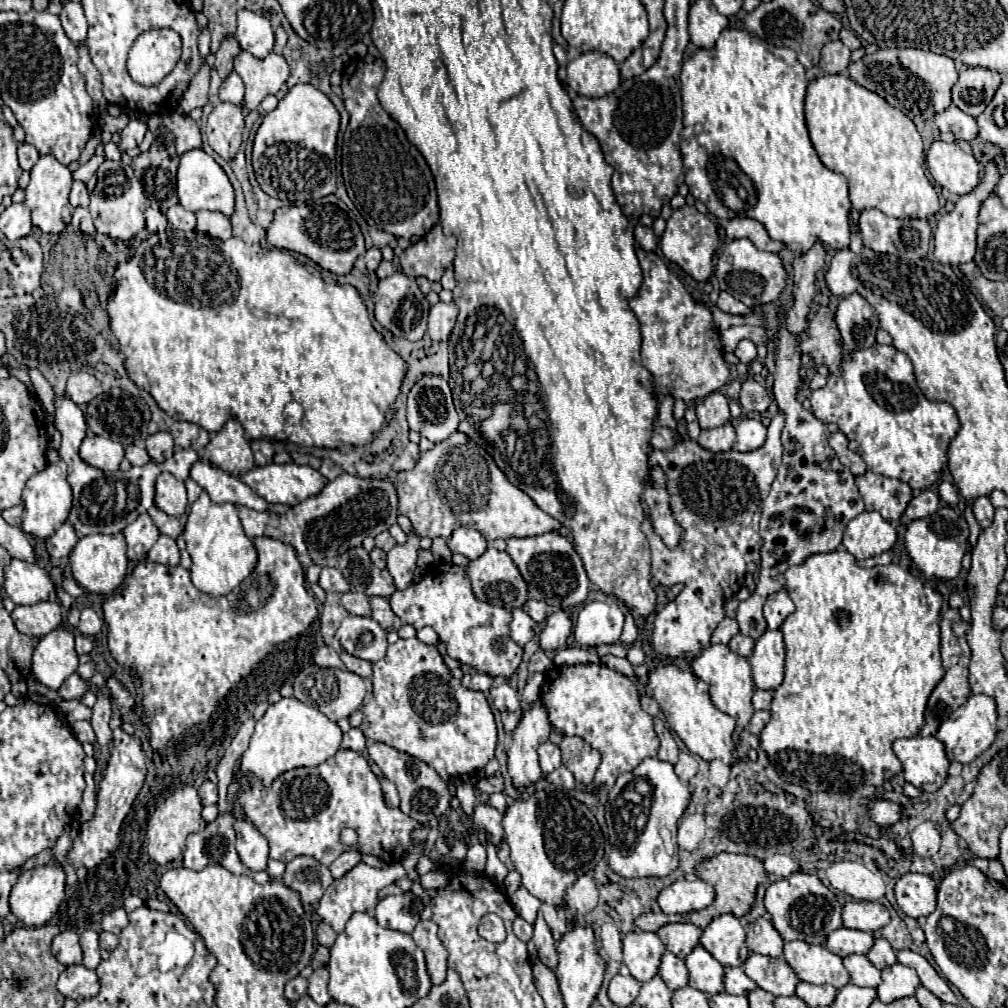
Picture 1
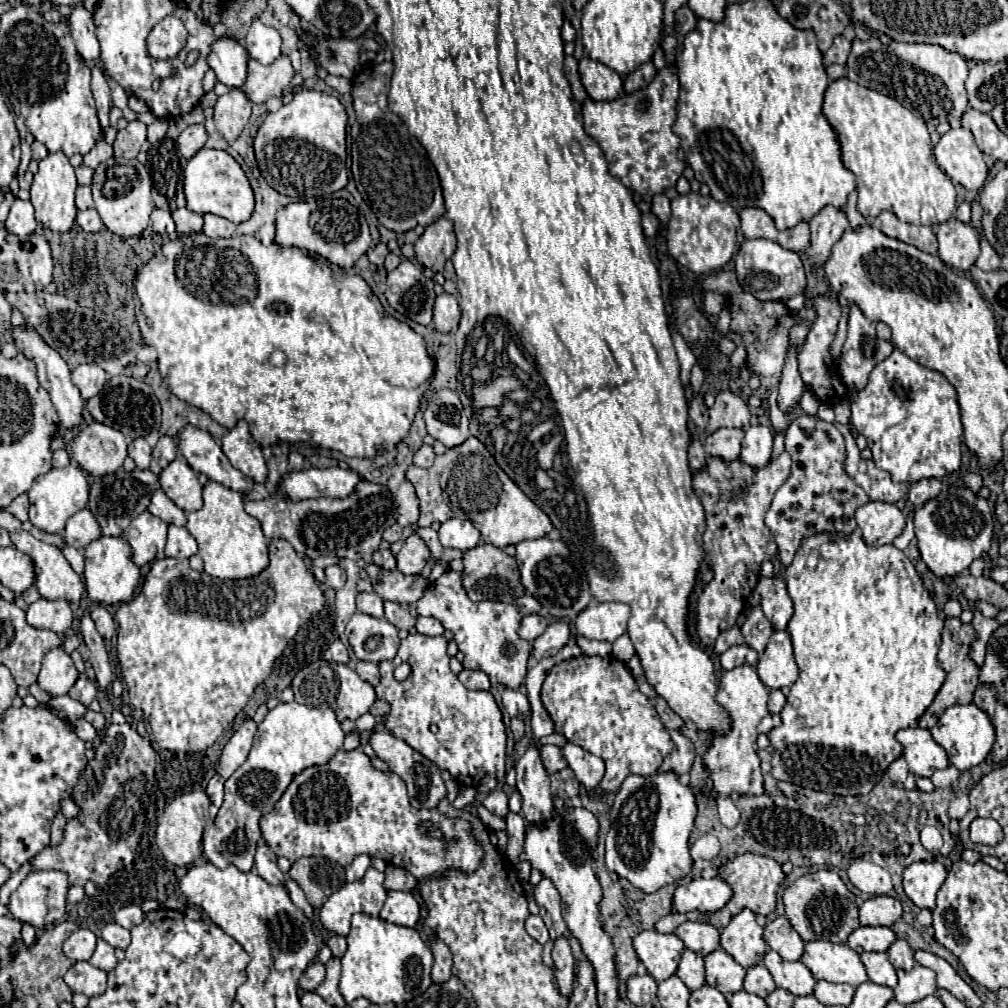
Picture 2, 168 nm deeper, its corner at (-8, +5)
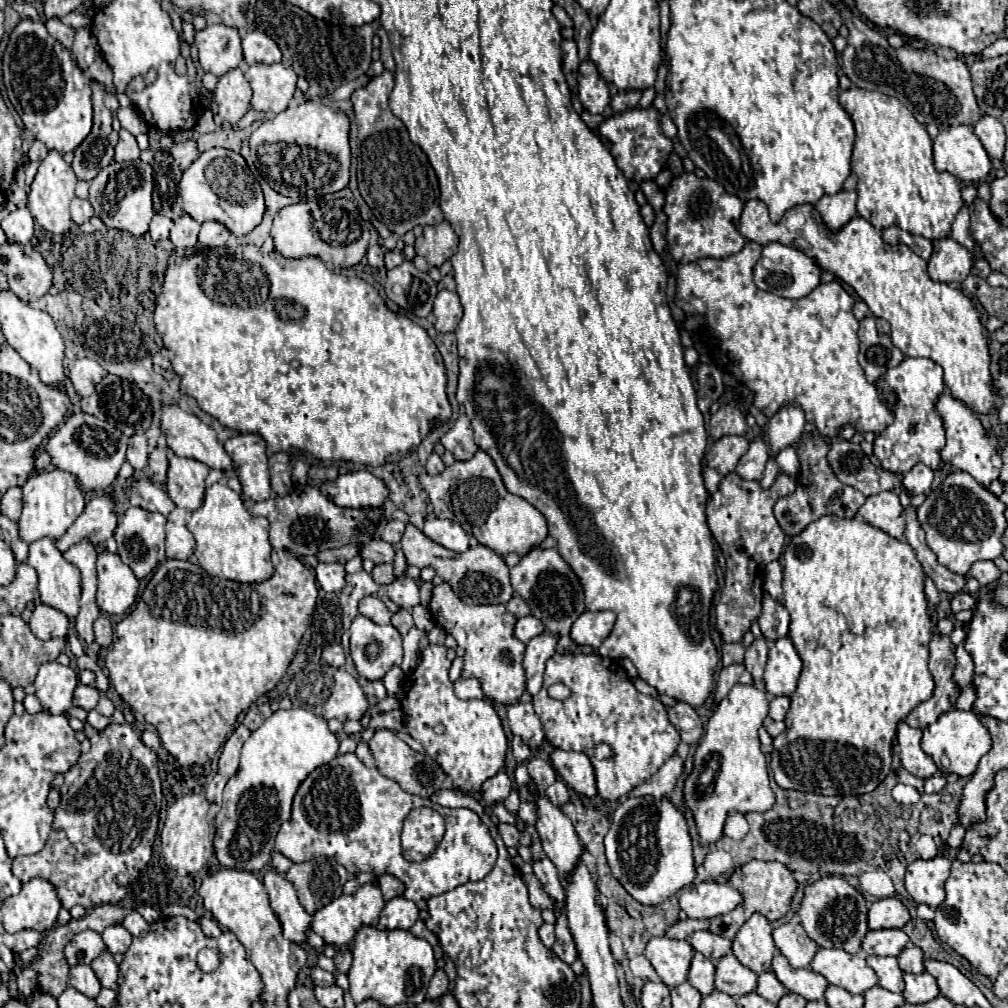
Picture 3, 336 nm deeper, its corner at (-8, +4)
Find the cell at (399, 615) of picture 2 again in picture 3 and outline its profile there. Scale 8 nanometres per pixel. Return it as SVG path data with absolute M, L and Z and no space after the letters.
M400 608L398 612L392 614L392 626L394 626L402 636L406 636L408 630L414 626L414 622L412 622L412 614L410 614L406 608Z

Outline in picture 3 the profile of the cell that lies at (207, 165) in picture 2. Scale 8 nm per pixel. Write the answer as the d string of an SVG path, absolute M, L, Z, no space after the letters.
M212 148L208 152L202 152L192 162L192 166L184 170L184 176L180 180L180 194L184 212L188 212L194 220L218 220L236 236L244 236L254 230L264 216L262 188L246 166L246 160L232 150Z

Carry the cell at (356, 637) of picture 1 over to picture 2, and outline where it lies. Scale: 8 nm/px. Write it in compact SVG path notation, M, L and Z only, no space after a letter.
M356 611L346 627L350 637L350 647L360 661L382 663L396 657L400 637L398 629L386 619L376 619L366 613Z

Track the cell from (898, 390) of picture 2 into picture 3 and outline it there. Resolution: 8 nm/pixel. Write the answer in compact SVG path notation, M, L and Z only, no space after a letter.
M904 358L898 366L888 368L876 382L878 394L886 406L892 408L894 422L882 430L874 440L874 456L884 470L906 474L916 464L926 464L930 470L942 470L946 462L940 452L946 444L944 422L936 412L936 402L944 394L942 368L930 358Z

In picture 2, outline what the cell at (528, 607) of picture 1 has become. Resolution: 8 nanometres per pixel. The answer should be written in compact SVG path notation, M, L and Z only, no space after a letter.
M522 595L518 601L516 601L516 607L518 607L518 611L522 613L522 615L530 615L530 613L540 613L540 609L542 609L542 605L532 597L532 595Z

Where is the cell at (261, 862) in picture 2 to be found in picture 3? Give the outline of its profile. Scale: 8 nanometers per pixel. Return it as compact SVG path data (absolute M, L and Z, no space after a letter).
M274 868L264 870L264 886L270 896L270 906L280 918L282 932L292 942L306 942L304 932L310 928L312 916L300 906L292 882L288 882Z

